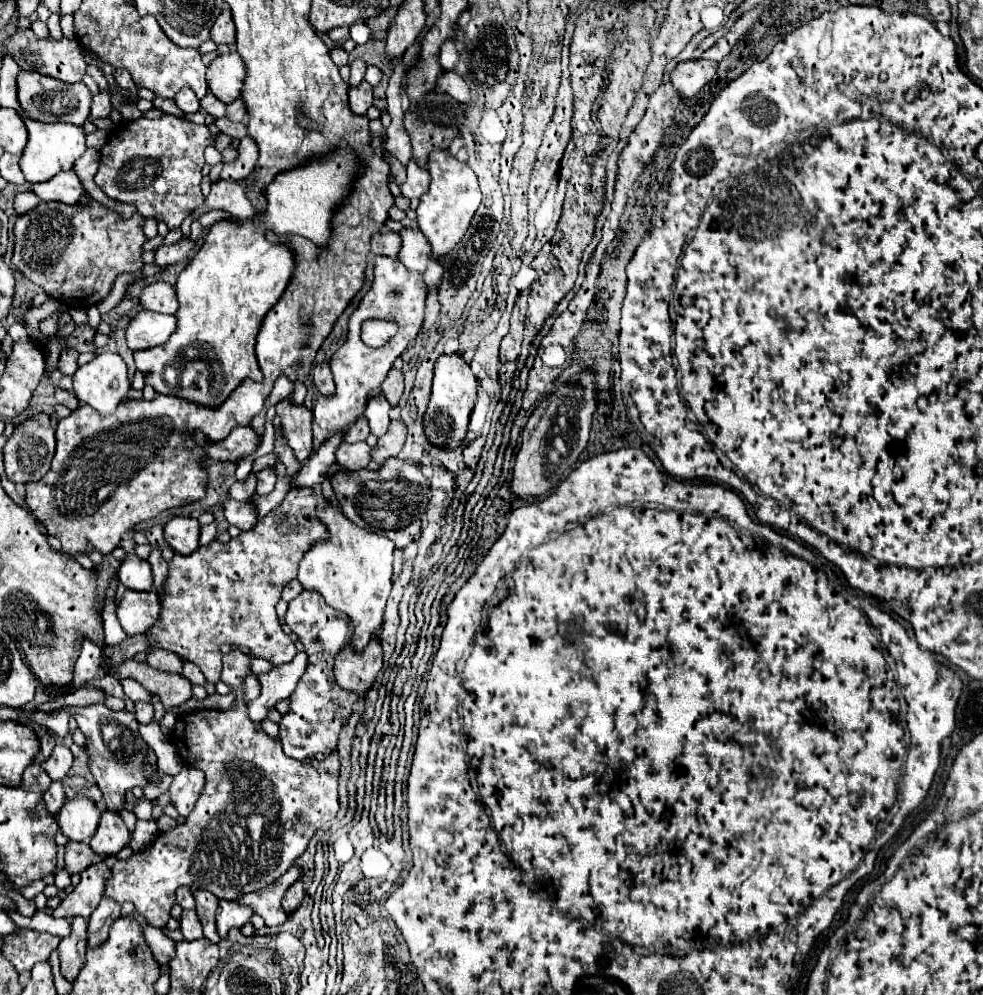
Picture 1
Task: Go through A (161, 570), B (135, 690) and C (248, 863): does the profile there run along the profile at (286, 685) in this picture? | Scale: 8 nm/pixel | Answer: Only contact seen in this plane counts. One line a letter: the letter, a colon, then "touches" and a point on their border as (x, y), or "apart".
A: apart
B: apart
C: touches (249, 716)

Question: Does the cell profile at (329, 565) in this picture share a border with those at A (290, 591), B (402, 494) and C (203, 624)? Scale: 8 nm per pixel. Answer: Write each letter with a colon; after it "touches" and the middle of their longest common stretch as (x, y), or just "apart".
A: touches (300, 583)
B: touches (369, 531)
C: touches (317, 542)

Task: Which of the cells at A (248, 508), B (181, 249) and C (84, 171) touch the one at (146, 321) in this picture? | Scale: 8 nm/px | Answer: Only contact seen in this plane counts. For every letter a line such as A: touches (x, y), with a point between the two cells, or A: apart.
A: apart
B: apart
C: apart

